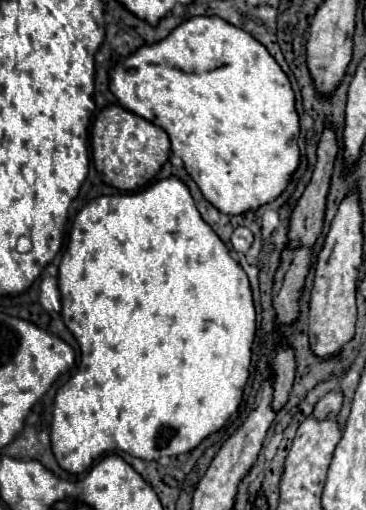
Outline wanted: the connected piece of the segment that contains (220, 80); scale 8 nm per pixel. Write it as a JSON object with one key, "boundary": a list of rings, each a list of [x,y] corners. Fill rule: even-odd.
{"boundary":[[[191,17],[163,41],[121,57],[109,73],[109,89],[121,107],[167,131],[171,153],[183,159],[203,197],[221,213],[239,215],[273,201],[299,167],[299,115],[287,75],[257,39],[221,17]]]}

